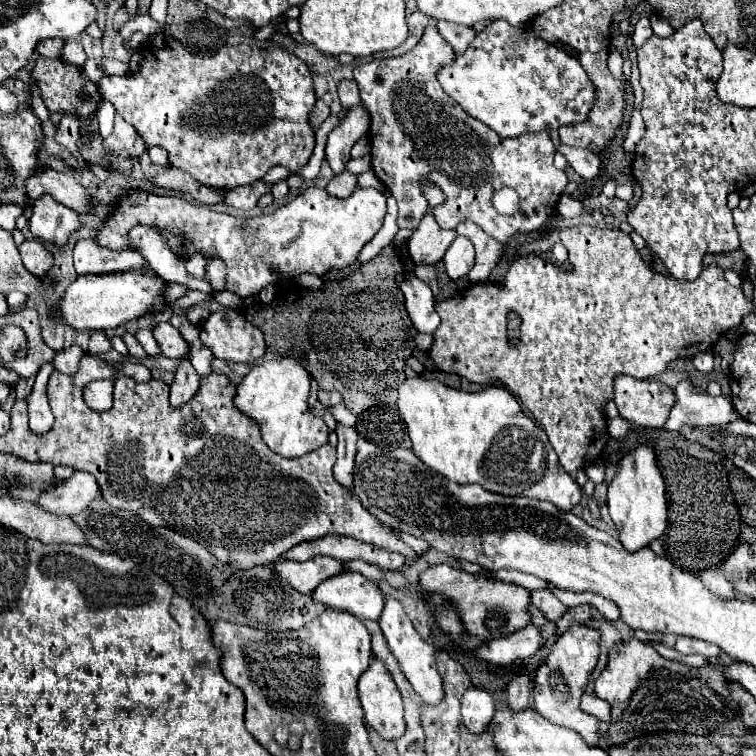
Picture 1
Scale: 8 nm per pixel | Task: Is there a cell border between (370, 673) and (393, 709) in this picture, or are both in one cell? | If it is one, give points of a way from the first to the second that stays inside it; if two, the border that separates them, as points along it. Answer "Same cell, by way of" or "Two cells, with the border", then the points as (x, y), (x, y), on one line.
Same cell, by way of (378, 678)

